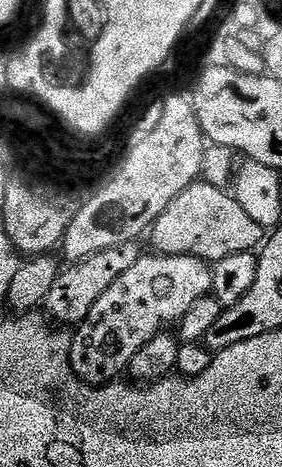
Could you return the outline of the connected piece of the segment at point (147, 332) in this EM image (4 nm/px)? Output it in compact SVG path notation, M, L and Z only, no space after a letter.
M157 253L142 255L138 263L134 263L129 271L118 279L94 303L90 309L90 314L83 323L77 326L72 337L71 345L71 367L72 372L80 381L87 385L98 387L115 382L127 370L134 355L138 353L151 339L157 337L161 332L165 332L179 324L186 312L194 307L198 299L209 296L212 292L213 277L211 266L194 256L162 256Z

